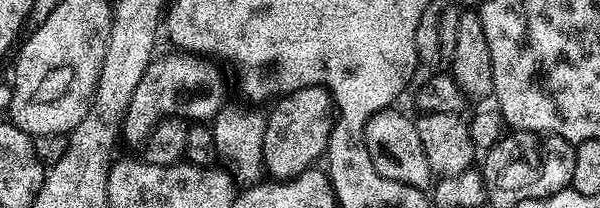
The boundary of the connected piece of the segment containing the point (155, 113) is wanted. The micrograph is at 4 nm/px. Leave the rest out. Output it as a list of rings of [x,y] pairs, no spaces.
[[[174,55],[178,56],[166,56],[163,60],[155,58],[144,70],[144,78],[140,78],[140,86],[136,86],[136,94],[132,94],[132,102],[122,119],[120,136],[123,141],[145,145],[154,128],[163,120],[185,118],[190,122],[210,122],[222,111],[222,95],[226,88],[222,85],[221,76],[206,65],[209,63],[193,55]]]

